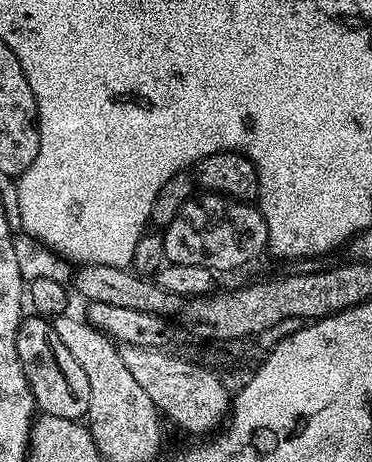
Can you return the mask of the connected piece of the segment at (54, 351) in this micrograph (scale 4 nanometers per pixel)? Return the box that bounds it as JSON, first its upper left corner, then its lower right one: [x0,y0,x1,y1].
[17,313,91,420]

